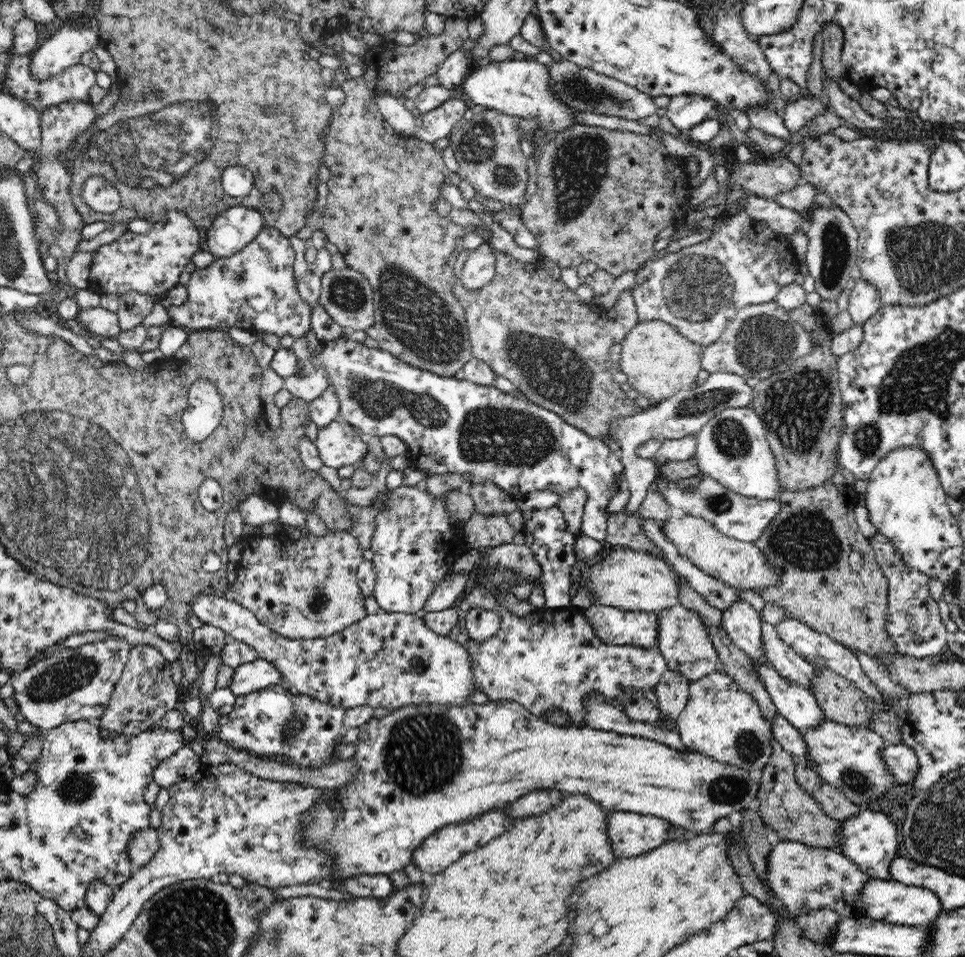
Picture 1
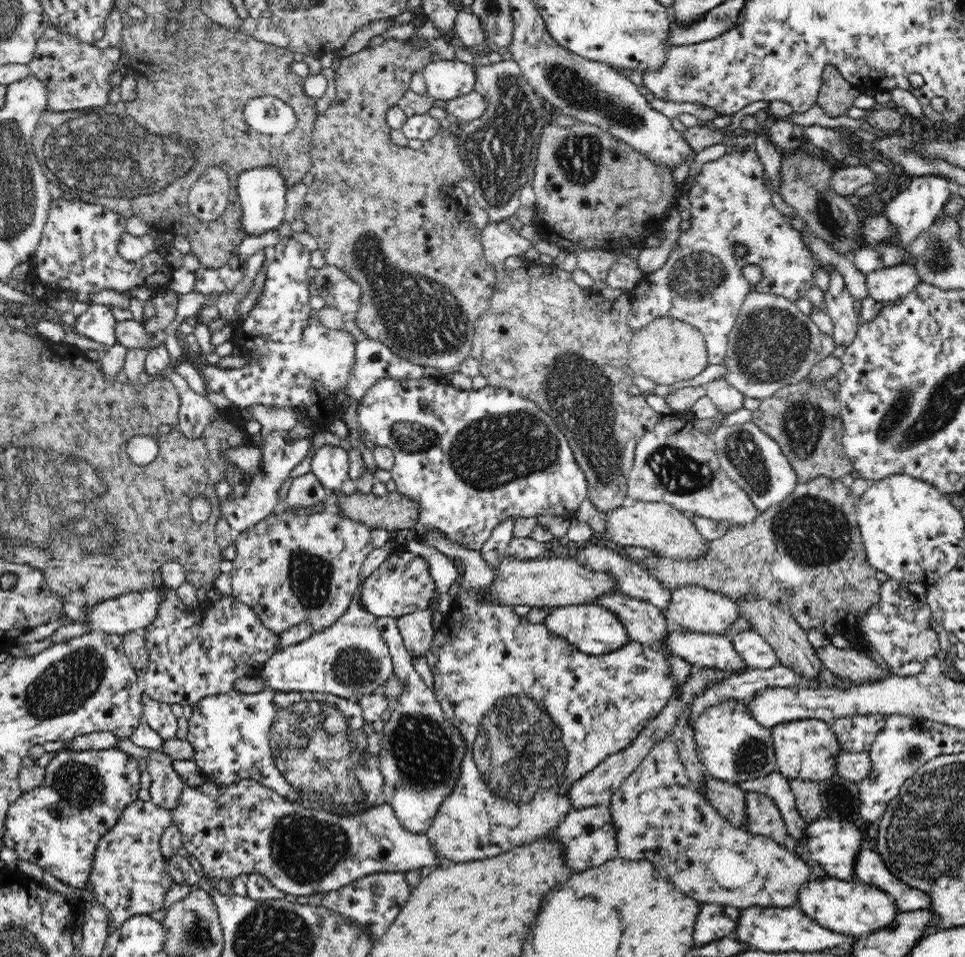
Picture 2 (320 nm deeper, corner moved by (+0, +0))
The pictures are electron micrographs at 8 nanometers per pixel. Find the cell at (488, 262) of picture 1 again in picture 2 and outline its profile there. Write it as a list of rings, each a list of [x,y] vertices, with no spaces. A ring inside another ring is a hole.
[[[500,220],[490,221],[482,230],[482,247],[486,260],[498,267],[508,256],[524,255],[531,244],[510,223]]]

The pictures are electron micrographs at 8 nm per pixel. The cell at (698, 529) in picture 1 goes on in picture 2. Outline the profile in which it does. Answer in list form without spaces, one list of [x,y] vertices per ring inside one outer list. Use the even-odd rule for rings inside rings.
[[[635,500],[633,504],[616,506],[606,513],[602,538],[622,546],[640,546],[670,559],[698,558],[704,552],[707,540],[696,531],[688,514],[666,502]]]

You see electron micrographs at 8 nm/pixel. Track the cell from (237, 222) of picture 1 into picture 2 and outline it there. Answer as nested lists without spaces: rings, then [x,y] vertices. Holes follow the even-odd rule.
[[[274,166],[251,169],[240,174],[237,180],[237,191],[240,196],[243,217],[241,220],[244,231],[248,235],[267,233],[278,229],[285,219],[287,188],[284,176]]]

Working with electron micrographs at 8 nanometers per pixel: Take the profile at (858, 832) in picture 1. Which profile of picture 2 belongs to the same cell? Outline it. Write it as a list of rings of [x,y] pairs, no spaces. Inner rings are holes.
[[[816,819],[807,823],[804,830],[804,838],[795,840],[788,836],[783,845],[802,859],[808,866],[818,865],[820,869],[830,878],[837,878],[843,881],[854,881],[854,862],[857,855],[861,852],[862,847],[867,844],[862,844],[862,832],[848,822],[836,822],[832,819]]]

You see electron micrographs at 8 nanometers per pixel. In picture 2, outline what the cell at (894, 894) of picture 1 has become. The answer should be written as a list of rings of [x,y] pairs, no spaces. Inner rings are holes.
[[[828,876],[808,880],[798,892],[796,907],[825,929],[855,938],[887,927],[899,913],[894,901],[882,889],[856,880],[843,881]]]

